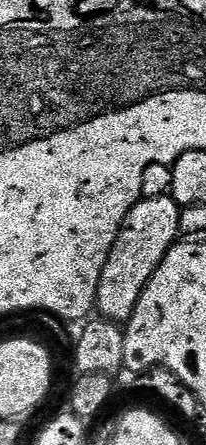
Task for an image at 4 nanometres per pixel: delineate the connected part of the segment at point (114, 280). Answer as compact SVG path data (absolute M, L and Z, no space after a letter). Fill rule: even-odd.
M162 194L156 198L140 197L129 216L125 216L117 240L109 252L109 260L101 272L101 284L97 284L95 305L102 317L110 322L126 324L133 316L137 300L141 300L141 292L145 292L153 272L157 272L157 268L180 237L180 209L172 198Z

